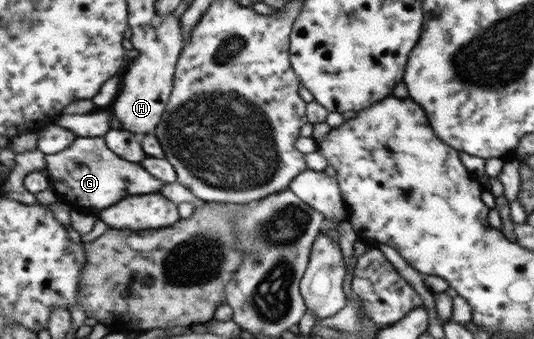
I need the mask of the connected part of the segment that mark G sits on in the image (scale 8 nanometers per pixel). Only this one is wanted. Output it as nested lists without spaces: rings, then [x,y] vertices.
[[[79,137],[69,150],[47,155],[46,159],[53,187],[64,203],[79,212],[99,213],[120,203],[128,195],[159,193],[162,187],[162,181],[154,179],[145,167],[130,163],[131,160],[122,159],[118,153],[114,153],[108,147],[106,137]]]

